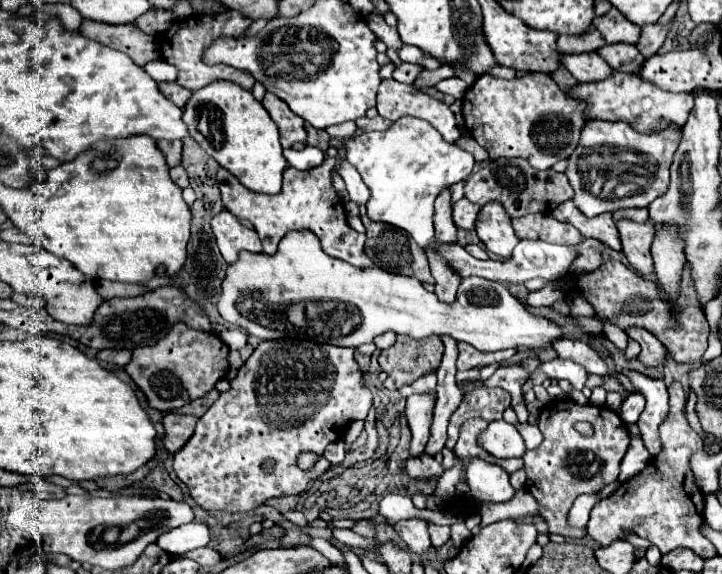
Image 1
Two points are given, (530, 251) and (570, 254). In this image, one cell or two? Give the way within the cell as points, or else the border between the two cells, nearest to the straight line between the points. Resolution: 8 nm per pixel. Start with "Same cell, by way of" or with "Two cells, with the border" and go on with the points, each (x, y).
Same cell, by way of (546, 248)

